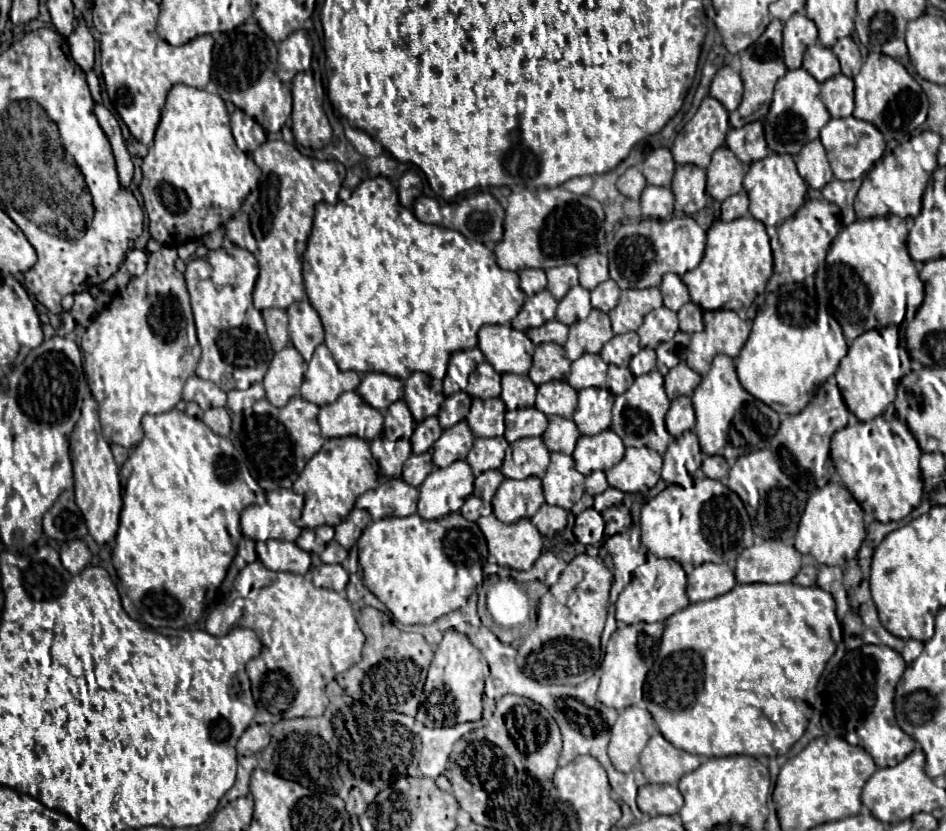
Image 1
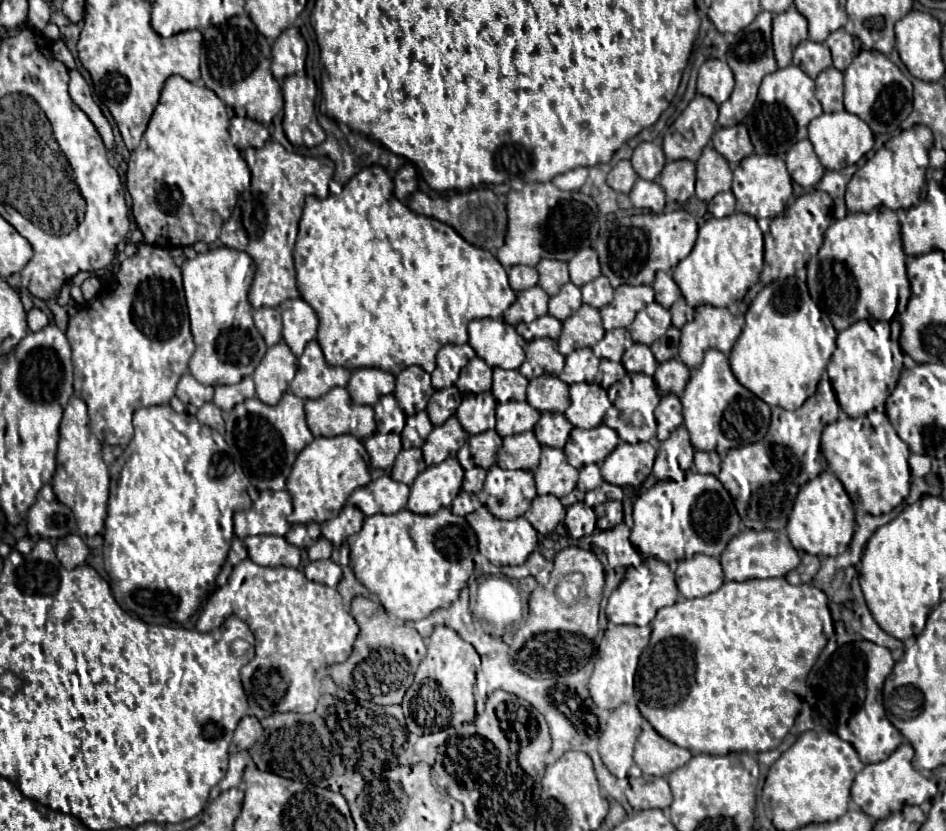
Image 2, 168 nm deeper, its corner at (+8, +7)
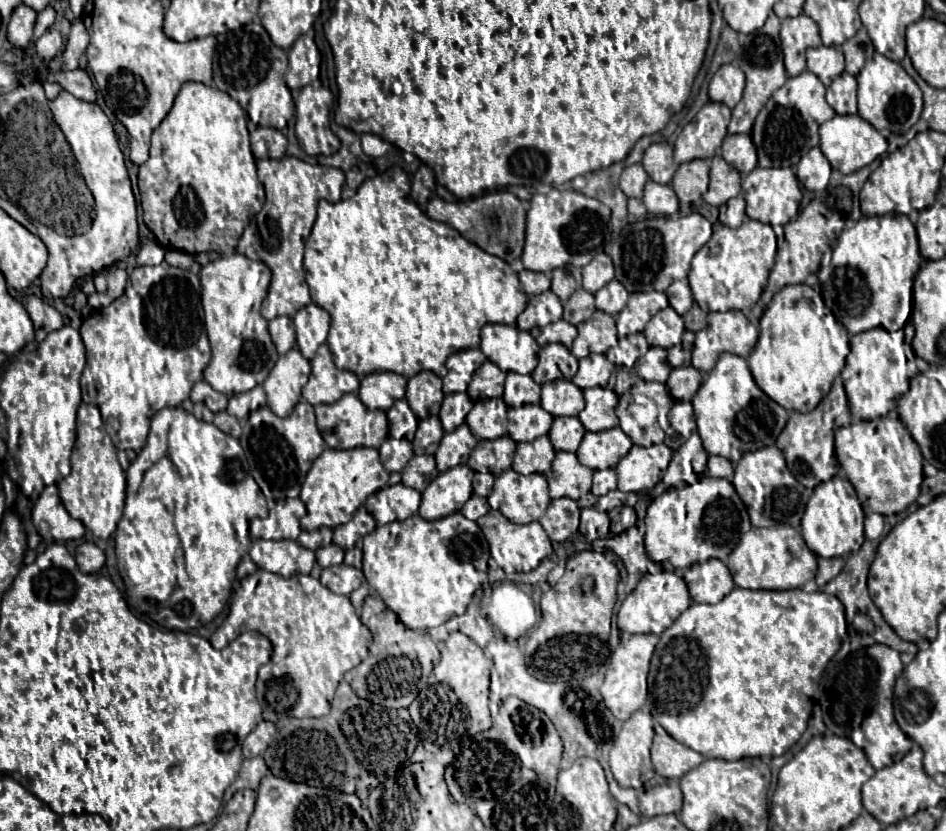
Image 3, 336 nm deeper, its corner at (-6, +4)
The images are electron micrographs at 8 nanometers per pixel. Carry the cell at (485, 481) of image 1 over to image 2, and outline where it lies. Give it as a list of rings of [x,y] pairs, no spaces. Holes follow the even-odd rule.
[[[472,468],[472,470],[466,470],[464,484],[462,484],[462,490],[478,494],[478,492],[482,490],[484,478],[486,478],[486,470],[484,470],[484,468]]]

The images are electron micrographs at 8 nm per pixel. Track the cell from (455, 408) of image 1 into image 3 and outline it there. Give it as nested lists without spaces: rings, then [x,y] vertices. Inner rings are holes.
[[[450,393],[442,401],[440,409],[440,421],[446,431],[454,431],[458,425],[464,423],[466,415],[474,407],[474,401],[468,393]]]

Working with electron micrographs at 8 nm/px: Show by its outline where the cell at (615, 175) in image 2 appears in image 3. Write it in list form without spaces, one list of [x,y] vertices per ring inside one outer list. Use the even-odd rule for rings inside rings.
[[[640,163],[624,167],[624,173],[620,175],[620,189],[628,195],[628,197],[642,197],[644,185],[648,181],[648,173],[644,171],[644,167]]]

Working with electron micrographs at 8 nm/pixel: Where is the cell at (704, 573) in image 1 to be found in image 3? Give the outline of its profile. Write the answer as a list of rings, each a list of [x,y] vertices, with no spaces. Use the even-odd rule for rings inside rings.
[[[720,559],[692,565],[684,571],[684,581],[696,603],[718,603],[736,587],[726,563]]]

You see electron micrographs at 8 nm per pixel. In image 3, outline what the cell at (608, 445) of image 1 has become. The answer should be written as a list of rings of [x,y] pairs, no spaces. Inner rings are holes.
[[[612,427],[598,433],[586,433],[576,455],[582,465],[590,469],[616,467],[618,461],[632,449],[632,441],[620,427]]]

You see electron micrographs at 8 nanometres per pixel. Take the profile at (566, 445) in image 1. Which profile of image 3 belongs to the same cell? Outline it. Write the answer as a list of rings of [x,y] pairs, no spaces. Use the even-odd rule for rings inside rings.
[[[556,417],[548,437],[556,451],[576,451],[586,429],[582,429],[582,423],[578,417]]]

